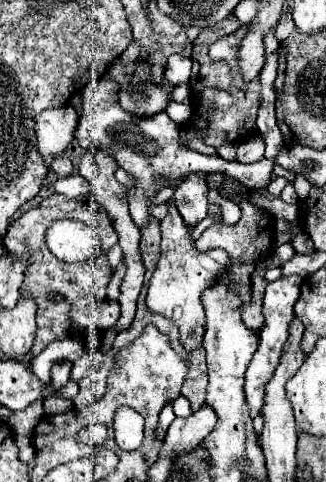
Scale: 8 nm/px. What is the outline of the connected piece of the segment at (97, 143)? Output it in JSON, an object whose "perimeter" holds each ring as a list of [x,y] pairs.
{"perimeter":[[[107,78],[91,82],[83,92],[83,98],[85,98],[83,102],[85,112],[79,118],[75,138],[87,150],[105,148],[109,154],[113,154],[119,168],[127,170],[137,178],[137,188],[129,192],[129,200],[145,196],[151,202],[151,206],[155,206],[153,198],[163,188],[163,184],[175,182],[177,178],[191,172],[205,172],[205,174],[221,172],[225,176],[233,176],[248,189],[267,189],[270,184],[271,160],[263,158],[260,162],[243,164],[243,162],[227,162],[221,156],[199,154],[181,142],[181,128],[167,114],[161,112],[159,116],[151,116],[151,120],[135,120],[135,116],[127,116],[127,112],[123,112],[117,104],[115,84],[111,84],[111,80]]]}

